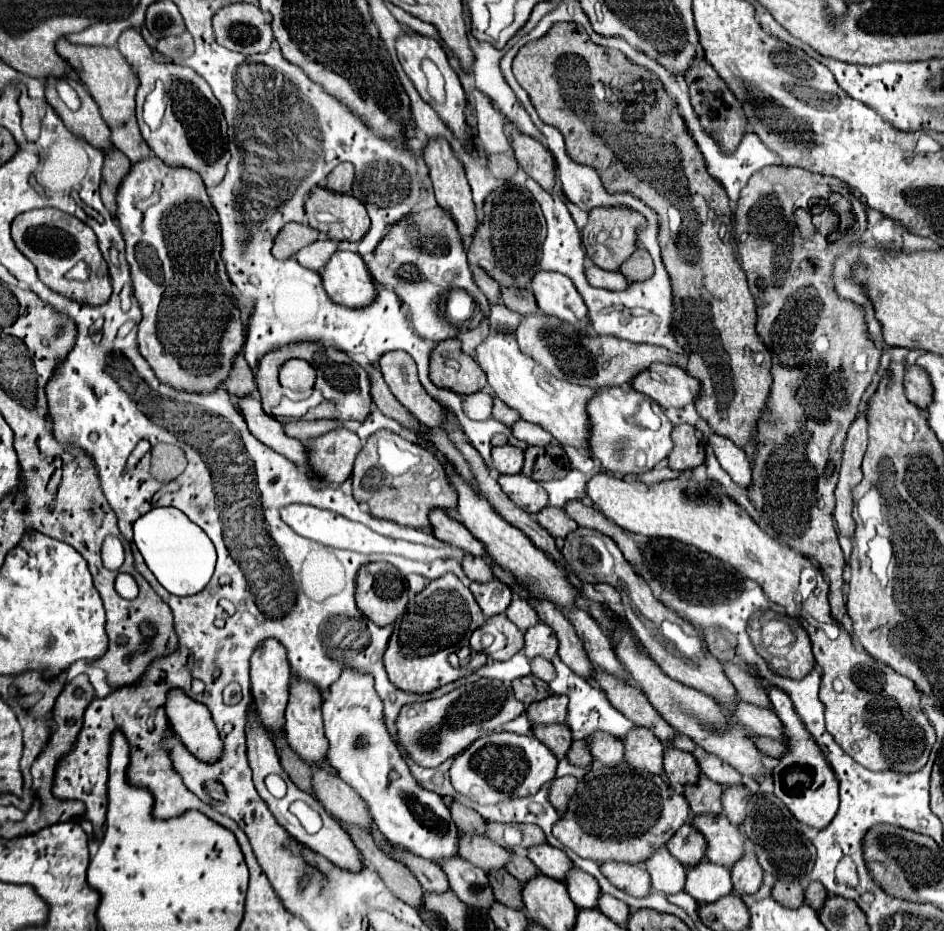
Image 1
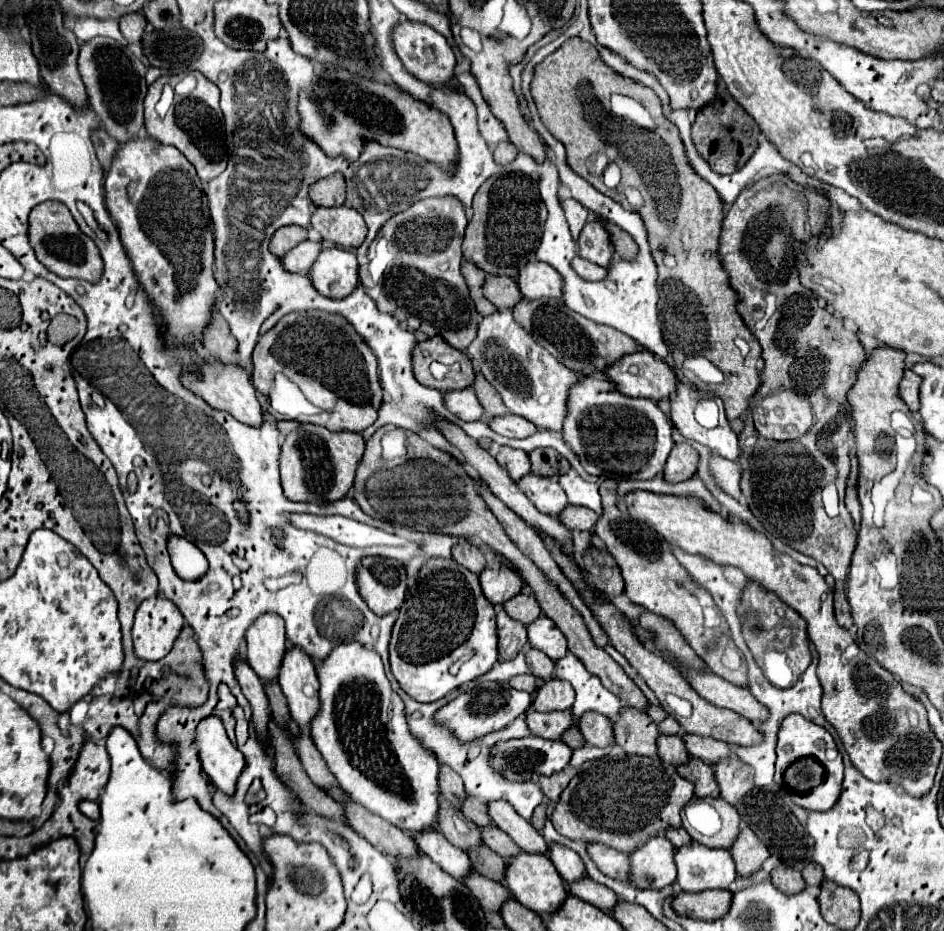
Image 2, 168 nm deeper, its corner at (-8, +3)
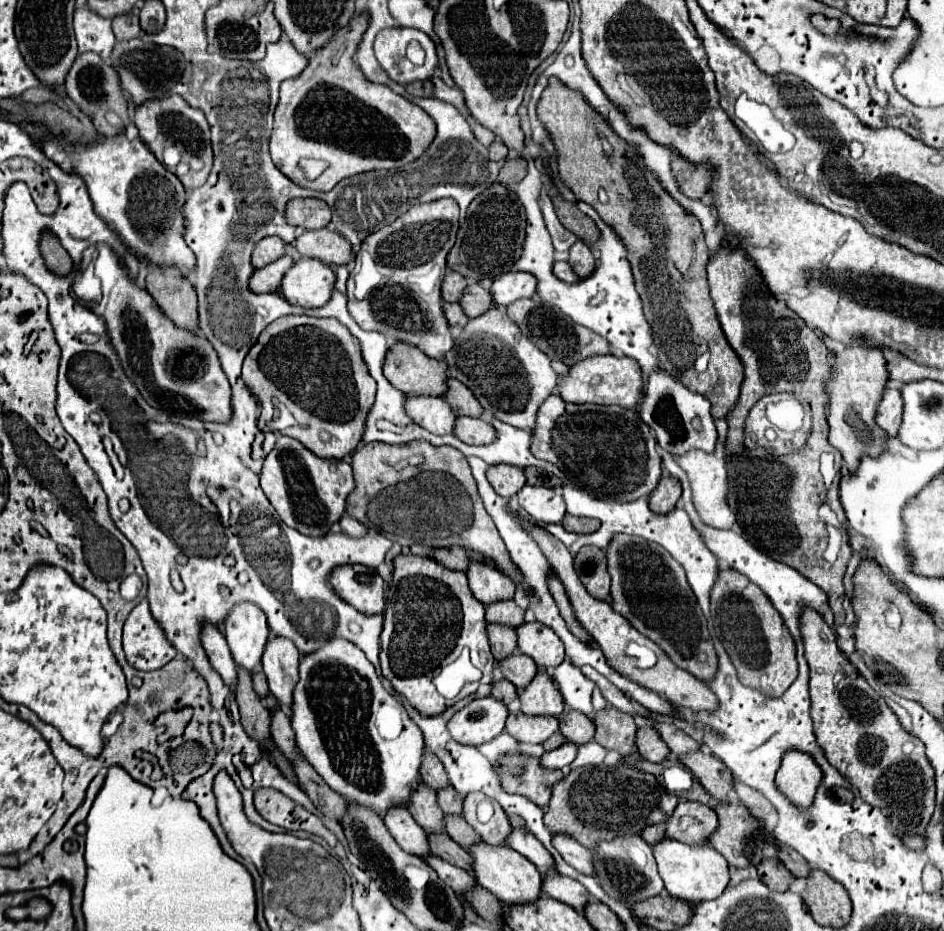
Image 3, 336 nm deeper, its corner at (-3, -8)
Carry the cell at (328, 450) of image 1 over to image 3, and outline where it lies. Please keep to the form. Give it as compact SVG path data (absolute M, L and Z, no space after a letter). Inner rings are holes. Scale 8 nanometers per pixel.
M281 435L267 455L261 471L261 489L279 513L281 521L303 535L321 537L345 511L345 499L353 491L353 469L343 459L321 459L293 437Z

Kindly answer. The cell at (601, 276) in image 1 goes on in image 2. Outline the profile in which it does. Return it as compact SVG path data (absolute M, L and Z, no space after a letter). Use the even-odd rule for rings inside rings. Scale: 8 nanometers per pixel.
M576 256L576 258L572 260L572 268L574 268L574 272L576 272L580 278L584 278L584 280L604 280L604 276L606 276L606 268L596 266L596 264L580 258L580 256Z

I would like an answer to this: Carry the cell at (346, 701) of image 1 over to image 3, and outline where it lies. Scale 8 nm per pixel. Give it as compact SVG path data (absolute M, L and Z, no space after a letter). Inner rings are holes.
M331 639L331 643L325 647L301 659L291 725L301 755L341 797L351 803L369 807L379 817L385 817L393 807L409 805L421 783L419 769L425 753L423 733L409 719L405 707L389 691L385 691L371 661L351 641Z

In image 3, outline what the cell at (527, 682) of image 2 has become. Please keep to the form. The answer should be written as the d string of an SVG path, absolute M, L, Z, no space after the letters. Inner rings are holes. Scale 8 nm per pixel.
M503 679L503 681L493 683L491 695L493 695L495 699L503 701L503 703L511 703L511 701L517 697L517 689L515 689L515 685L513 685L513 683L509 683L509 681L505 681L505 679Z

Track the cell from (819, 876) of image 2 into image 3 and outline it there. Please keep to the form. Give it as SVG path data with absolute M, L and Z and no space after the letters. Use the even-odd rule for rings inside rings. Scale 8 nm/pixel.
M781 847L779 859L785 863L785 867L787 867L795 877L809 877L809 873L811 873L809 863L807 863L797 851L791 851L791 847Z

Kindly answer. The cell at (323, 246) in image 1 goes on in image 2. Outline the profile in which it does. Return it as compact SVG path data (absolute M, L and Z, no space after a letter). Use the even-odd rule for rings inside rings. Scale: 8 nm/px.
M304 240L300 242L296 248L288 250L282 258L280 258L280 264L284 270L288 272L296 272L296 274L308 274L310 272L310 266L314 264L316 256L320 254L320 242L310 242L310 240Z

